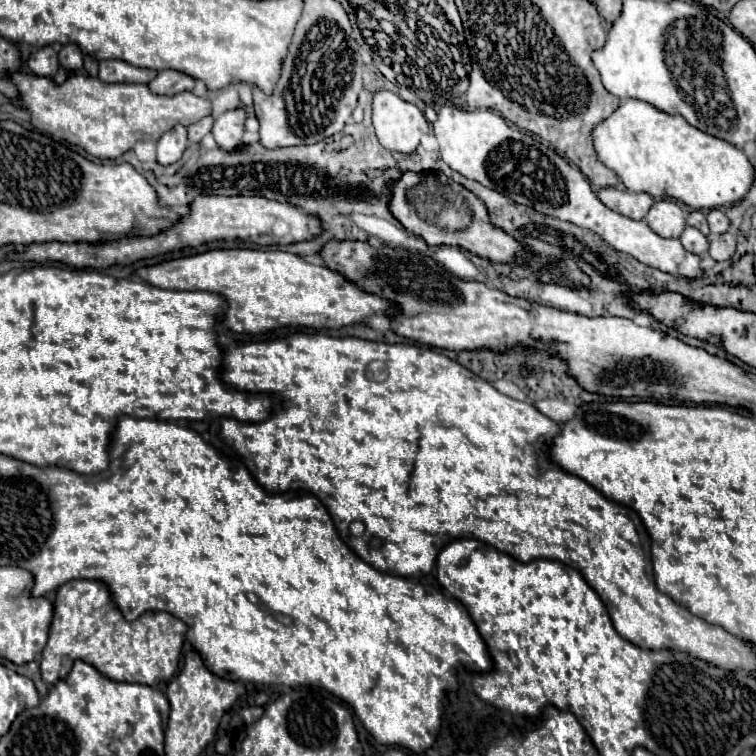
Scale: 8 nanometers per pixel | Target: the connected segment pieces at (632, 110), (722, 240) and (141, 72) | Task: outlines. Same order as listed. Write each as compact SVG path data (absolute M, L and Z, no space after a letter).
M638 99L622 101L620 107L606 121L598 123L592 129L592 139L598 159L620 177L628 191L644 191L652 197L672 197L686 203L692 209L728 207L746 195L754 179L754 169L742 149L698 131L678 115L666 115Z
M726 231L718 237L710 237L708 253L714 261L726 261L734 255L734 251L736 251L736 235L732 231Z
M120 59L100 61L100 73L98 73L98 77L104 83L150 83L156 75L158 71L140 69Z

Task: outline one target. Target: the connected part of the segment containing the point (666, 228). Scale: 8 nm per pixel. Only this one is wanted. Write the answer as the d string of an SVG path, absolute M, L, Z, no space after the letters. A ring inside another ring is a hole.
M662 199L650 207L644 221L660 237L680 237L686 227L686 213L674 201Z

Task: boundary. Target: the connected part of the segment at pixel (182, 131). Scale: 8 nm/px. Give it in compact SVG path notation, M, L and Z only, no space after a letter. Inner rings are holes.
M176 125L174 129L166 131L160 141L158 141L158 163L160 165L170 165L176 163L184 149L188 147L188 133L184 125Z

